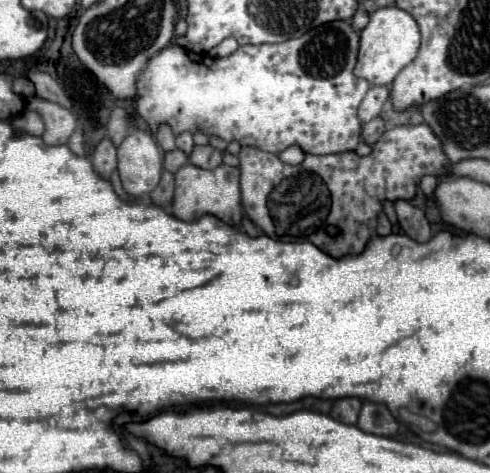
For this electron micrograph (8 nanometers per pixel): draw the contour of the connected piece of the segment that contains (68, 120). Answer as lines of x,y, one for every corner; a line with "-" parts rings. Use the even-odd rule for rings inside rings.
28,98
26,108
38,112
44,118
46,132
42,134
42,140
48,146
68,142
68,138
72,136
72,132
76,128
76,118
70,110
62,108
60,104
52,104
48,100
40,100
40,98

